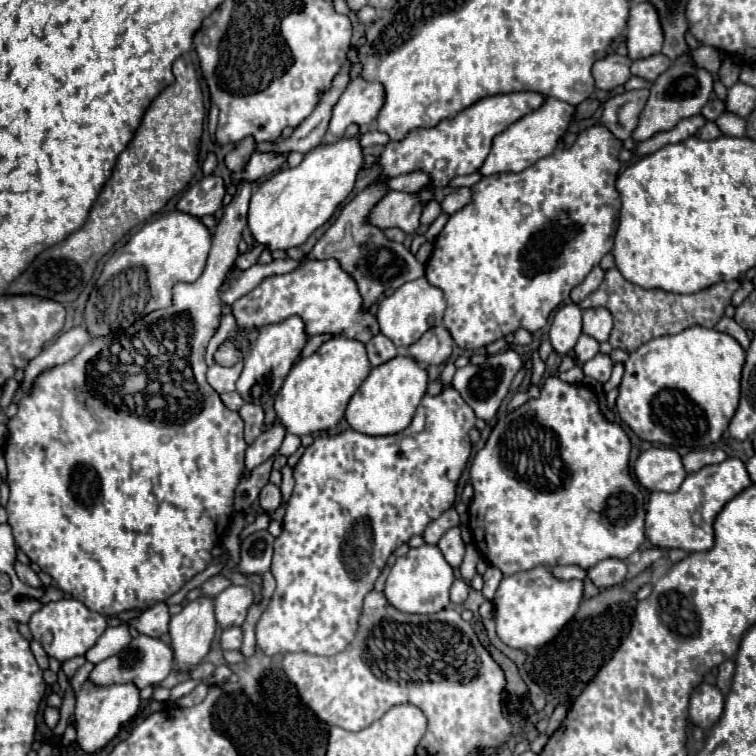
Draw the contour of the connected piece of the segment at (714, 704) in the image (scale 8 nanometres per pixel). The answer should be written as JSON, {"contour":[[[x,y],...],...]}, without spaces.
{"contour":[[[703,682],[691,694],[689,716],[691,716],[693,724],[697,724],[703,730],[709,730],[709,726],[713,726],[713,722],[717,722],[717,718],[721,718],[723,706],[725,706],[725,698],[719,692],[719,688]]]}

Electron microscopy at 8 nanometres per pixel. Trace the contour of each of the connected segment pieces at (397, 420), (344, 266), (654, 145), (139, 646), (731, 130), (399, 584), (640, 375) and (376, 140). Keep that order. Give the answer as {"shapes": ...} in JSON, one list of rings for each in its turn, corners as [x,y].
{"shapes":[[[[407,354],[395,356],[393,360],[371,370],[371,374],[365,378],[365,382],[353,394],[353,398],[347,406],[345,418],[353,430],[367,434],[367,436],[397,434],[411,424],[411,418],[413,418],[421,398],[427,394],[427,386],[429,386],[427,370],[421,368],[417,364],[417,360],[413,360]]],[[[381,174],[375,182],[371,182],[367,188],[363,188],[351,202],[347,202],[337,216],[337,220],[331,224],[331,228],[317,240],[313,250],[303,260],[327,260],[333,258],[339,262],[341,270],[345,270],[359,286],[359,292],[365,300],[365,308],[371,308],[371,304],[387,290],[387,288],[399,288],[401,284],[409,280],[417,280],[425,274],[423,264],[415,260],[415,256],[401,244],[391,242],[381,228],[373,226],[369,216],[373,206],[381,202],[381,198],[389,192],[387,178]]],[[[699,114],[691,116],[691,118],[685,118],[675,128],[665,130],[665,132],[657,132],[649,140],[639,142],[637,148],[635,148],[635,152],[641,154],[641,156],[647,156],[647,154],[657,152],[661,146],[667,146],[667,144],[673,144],[673,142],[683,142],[685,138],[693,136],[703,126],[703,122],[705,122],[705,118],[699,116]]],[[[141,634],[133,638],[129,646],[123,648],[119,654],[99,662],[89,674],[89,682],[93,682],[95,686],[113,686],[113,682],[133,682],[141,690],[145,686],[157,686],[171,672],[171,668],[173,668],[171,648],[157,638],[149,638]]],[[[725,111],[723,116],[717,118],[717,126],[725,136],[743,136],[745,134],[745,120]]],[[[423,544],[421,548],[411,548],[405,556],[397,558],[387,576],[383,594],[391,606],[405,614],[433,614],[449,604],[449,588],[453,580],[453,568],[445,562],[441,550],[437,546]]],[[[691,326],[675,336],[653,338],[629,354],[629,360],[625,362],[625,374],[617,396],[617,412],[623,424],[627,424],[641,440],[669,448],[705,450],[719,442],[737,410],[743,362],[745,352],[735,338],[703,326]]],[[[377,130],[369,131],[360,138],[360,144],[363,148],[371,145],[386,145],[389,141],[387,134]]]]}

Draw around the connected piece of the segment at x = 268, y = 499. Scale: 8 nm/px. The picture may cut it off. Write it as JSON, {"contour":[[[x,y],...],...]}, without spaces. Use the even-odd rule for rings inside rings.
{"contour":[[[269,482],[269,484],[261,490],[261,494],[259,494],[259,504],[261,504],[261,508],[267,510],[267,512],[277,510],[279,504],[281,504],[281,492],[279,492],[279,486],[275,486],[275,484]]]}

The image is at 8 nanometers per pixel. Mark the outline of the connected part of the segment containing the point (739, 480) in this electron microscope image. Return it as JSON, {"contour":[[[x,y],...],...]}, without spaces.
{"contour":[[[727,458],[721,464],[705,466],[685,478],[673,494],[651,492],[645,514],[645,536],[657,548],[683,548],[685,552],[703,552],[713,546],[713,520],[721,508],[739,492],[751,486],[745,464],[739,458]]]}

